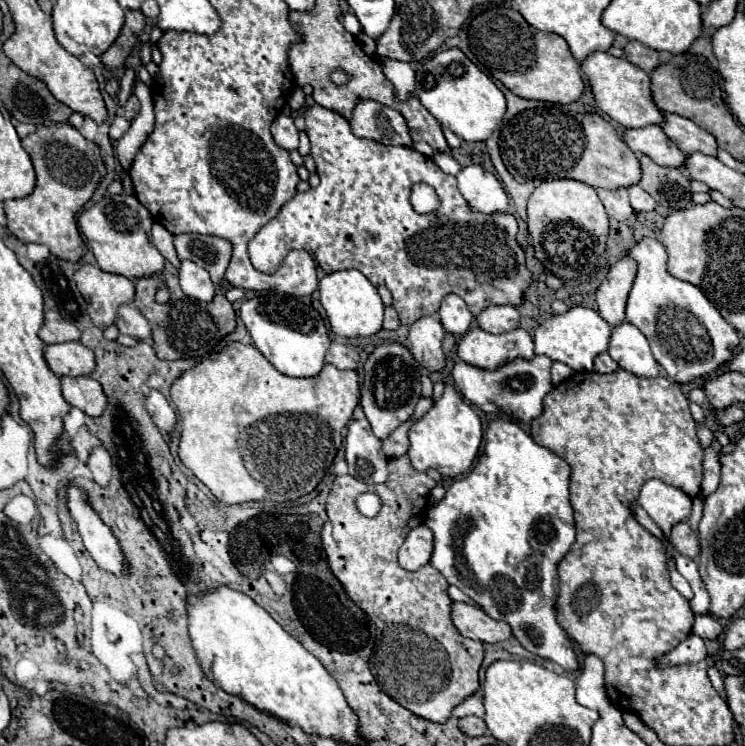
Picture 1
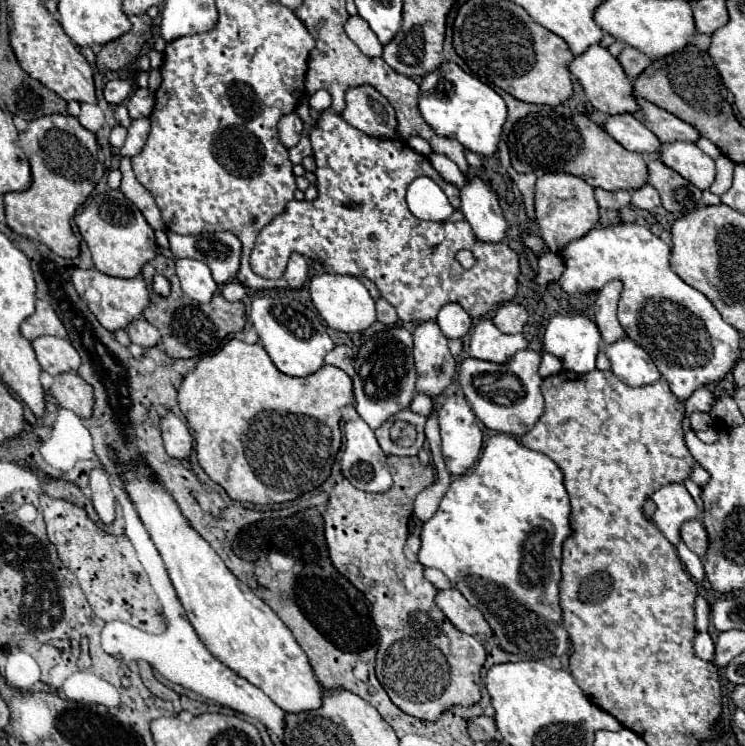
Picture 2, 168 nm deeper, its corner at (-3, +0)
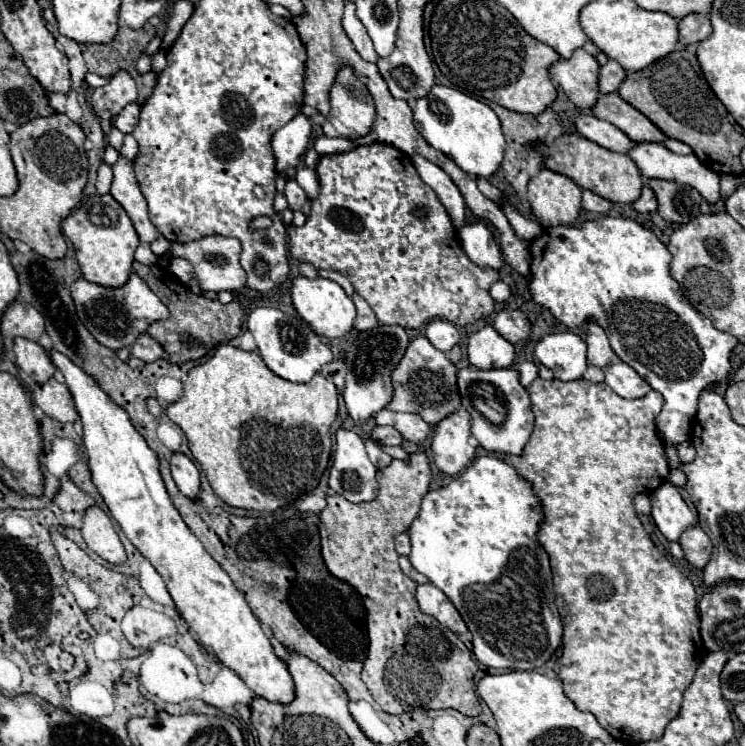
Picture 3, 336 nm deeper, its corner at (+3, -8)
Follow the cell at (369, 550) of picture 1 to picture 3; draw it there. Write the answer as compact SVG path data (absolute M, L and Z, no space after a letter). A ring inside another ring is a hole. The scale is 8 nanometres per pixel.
M413 453L409 463L393 459L391 465L377 471L379 495L371 503L349 503L343 495L329 495L327 507L323 509L319 533L321 533L321 553L329 573L349 585L353 585L367 609L367 631L369 631L369 653L363 663L361 679L371 691L373 699L383 711L391 715L411 713L415 709L457 709L463 715L479 715L481 705L475 691L473 677L477 673L477 663L465 643L449 629L441 629L437 619L421 613L415 601L415 581L411 581L399 569L399 555L393 545L393 537L405 531L419 513L423 495L429 491L431 467L423 453Z

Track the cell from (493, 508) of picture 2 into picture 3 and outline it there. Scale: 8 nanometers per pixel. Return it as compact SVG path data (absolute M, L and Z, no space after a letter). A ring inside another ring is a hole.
M485 453L485 455L477 457L473 461L473 465L469 465L449 485L429 491L423 497L419 515L415 517L415 521L409 527L409 535L411 535L409 561L411 561L411 565L419 573L423 573L435 587L439 587L451 599L451 603L461 613L463 621L467 623L469 631L473 633L473 653L475 653L477 661L487 665L487 667L495 667L495 669L537 669L545 661L549 661L553 657L553 653L557 651L557 647L561 645L563 625L559 625L559 613L557 613L557 607L555 607L555 591L553 591L553 575L551 575L551 567L549 567L549 555L537 539L537 533L539 533L543 521L545 521L545 513L541 509L541 499L533 491L533 483L529 479L525 479L523 475L519 475L517 469L507 465L503 459L499 459L491 453Z

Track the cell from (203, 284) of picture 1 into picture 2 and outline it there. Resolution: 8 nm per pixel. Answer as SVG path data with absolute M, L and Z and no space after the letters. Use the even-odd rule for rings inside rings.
M177 259L175 265L183 293L199 303L209 303L217 291L217 283L213 281L209 267L197 259Z

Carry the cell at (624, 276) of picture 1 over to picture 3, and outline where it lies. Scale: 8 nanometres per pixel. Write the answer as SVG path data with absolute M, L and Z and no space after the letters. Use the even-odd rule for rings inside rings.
M591 321L587 325L585 341L587 341L587 361L591 365L603 369L605 365L609 365L615 359L615 353L609 345L609 339L607 339L605 331L595 321Z

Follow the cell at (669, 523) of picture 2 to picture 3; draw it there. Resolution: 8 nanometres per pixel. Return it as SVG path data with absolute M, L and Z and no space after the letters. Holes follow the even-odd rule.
M665 481L649 497L651 497L651 507L653 507L651 517L667 541L677 541L679 535L687 527L695 525L697 517L687 507L677 487L673 487L669 481Z

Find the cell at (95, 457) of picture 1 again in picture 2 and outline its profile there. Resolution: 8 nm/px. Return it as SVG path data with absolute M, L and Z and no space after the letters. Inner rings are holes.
M97 467L91 471L91 503L99 515L103 525L111 525L115 521L115 495L107 481L107 475Z

